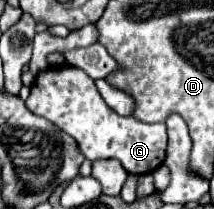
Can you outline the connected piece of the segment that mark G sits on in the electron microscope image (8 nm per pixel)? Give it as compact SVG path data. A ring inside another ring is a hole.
M51 65L49 69L41 71L35 77L35 83L31 85L31 95L25 101L25 105L29 111L35 111L35 115L49 119L61 131L71 135L89 161L117 159L131 175L151 173L165 161L165 123L143 123L135 117L117 115L113 109L107 107L107 103L99 95L95 81L79 67Z

